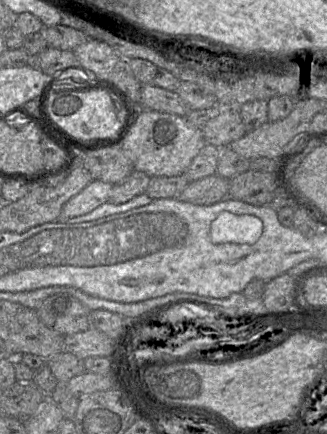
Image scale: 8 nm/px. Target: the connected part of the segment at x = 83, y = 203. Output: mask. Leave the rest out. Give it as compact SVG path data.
M92 180L81 192L64 204L61 217L57 221L67 221L70 218L92 212L108 202L112 188L113 184Z

